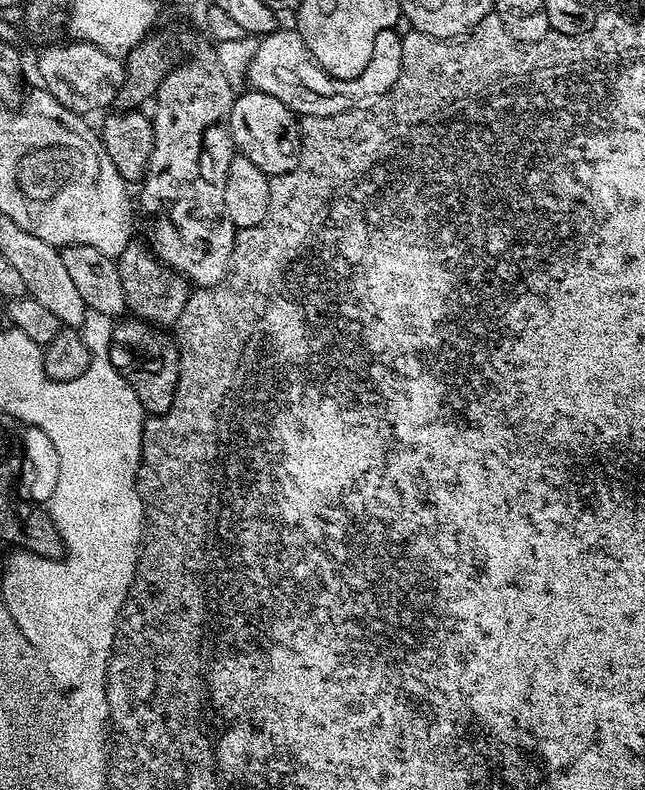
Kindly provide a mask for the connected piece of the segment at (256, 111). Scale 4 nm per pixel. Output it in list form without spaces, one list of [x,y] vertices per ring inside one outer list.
[[[244,90],[241,96],[239,93],[232,101],[228,125],[233,149],[239,155],[250,158],[250,162],[254,162],[254,166],[258,166],[258,170],[262,170],[270,178],[294,170],[299,162],[300,121],[297,113],[278,102],[278,98],[255,90]]]

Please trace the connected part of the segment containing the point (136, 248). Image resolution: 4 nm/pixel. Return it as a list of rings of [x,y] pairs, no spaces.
[[[138,240],[128,244],[126,250],[116,258],[118,278],[126,294],[128,312],[137,319],[154,326],[172,326],[179,320],[190,295],[190,285],[183,276],[177,276],[172,269],[153,256],[149,247]]]

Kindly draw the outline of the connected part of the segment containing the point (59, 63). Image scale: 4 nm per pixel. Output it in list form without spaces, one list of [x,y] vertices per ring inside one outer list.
[[[71,43],[56,44],[41,54],[40,61],[36,64],[37,70],[40,71],[39,83],[55,100],[62,102],[62,106],[72,112],[103,113],[111,109],[116,104],[117,94],[122,90],[124,60],[119,56],[111,56],[96,44]]]

